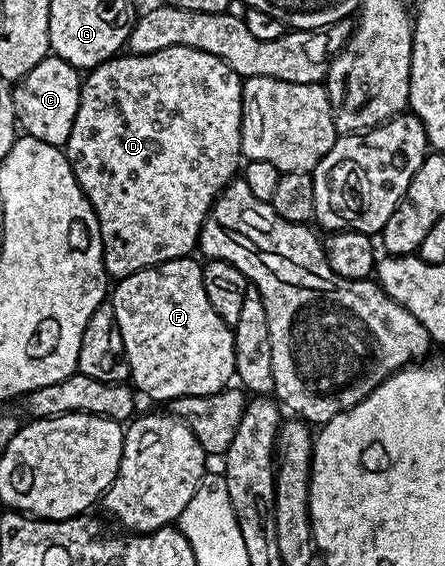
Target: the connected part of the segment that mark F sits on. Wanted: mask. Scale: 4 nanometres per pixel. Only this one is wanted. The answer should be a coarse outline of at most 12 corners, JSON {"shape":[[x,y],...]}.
{"shape":[[193,257],[113,287],[135,391],[169,404],[235,377],[234,331]]}

